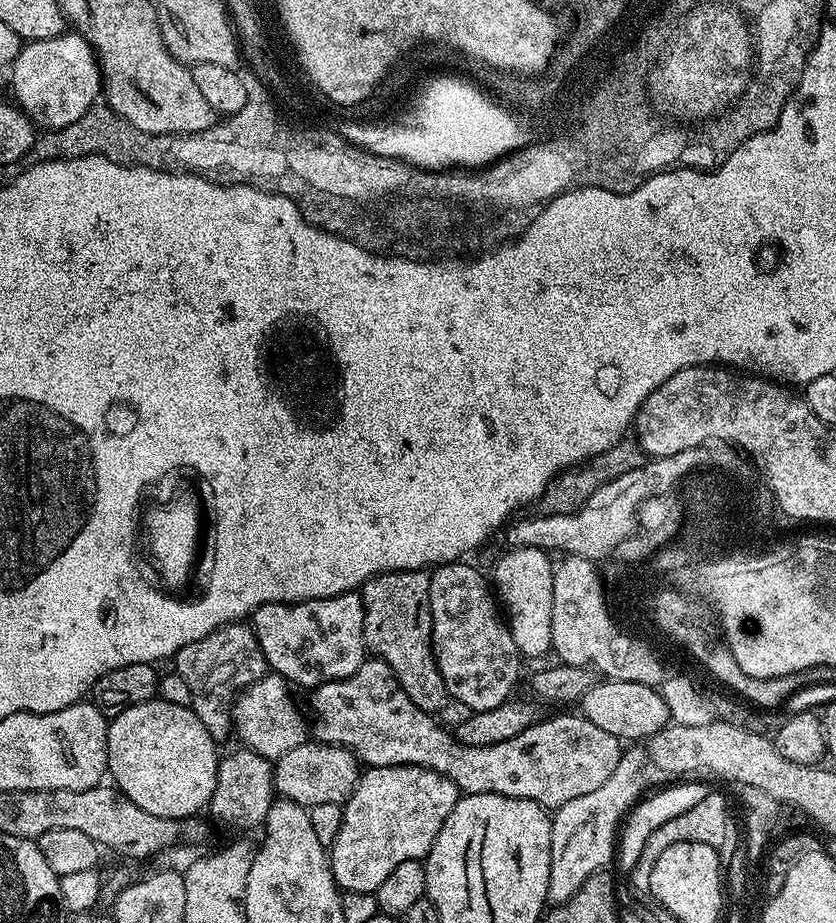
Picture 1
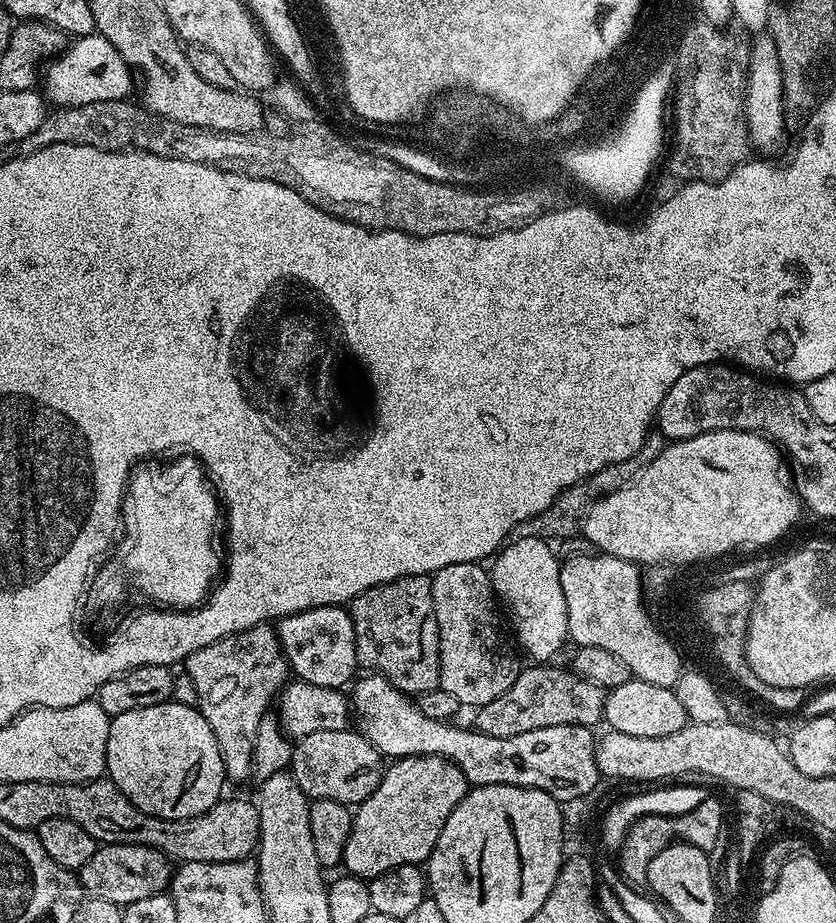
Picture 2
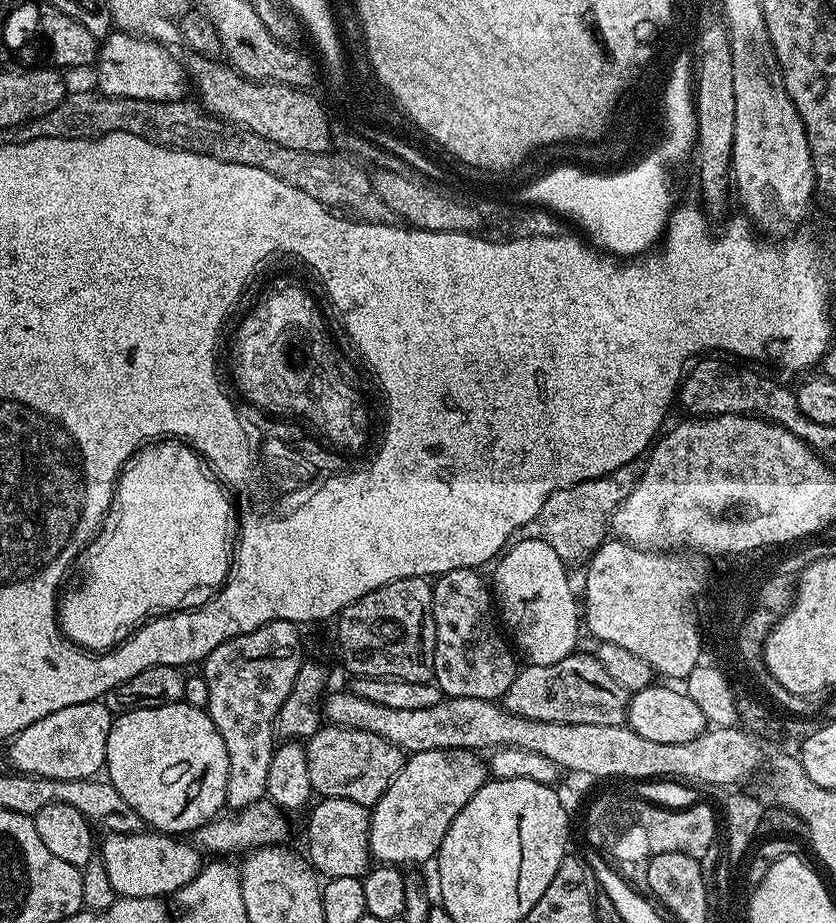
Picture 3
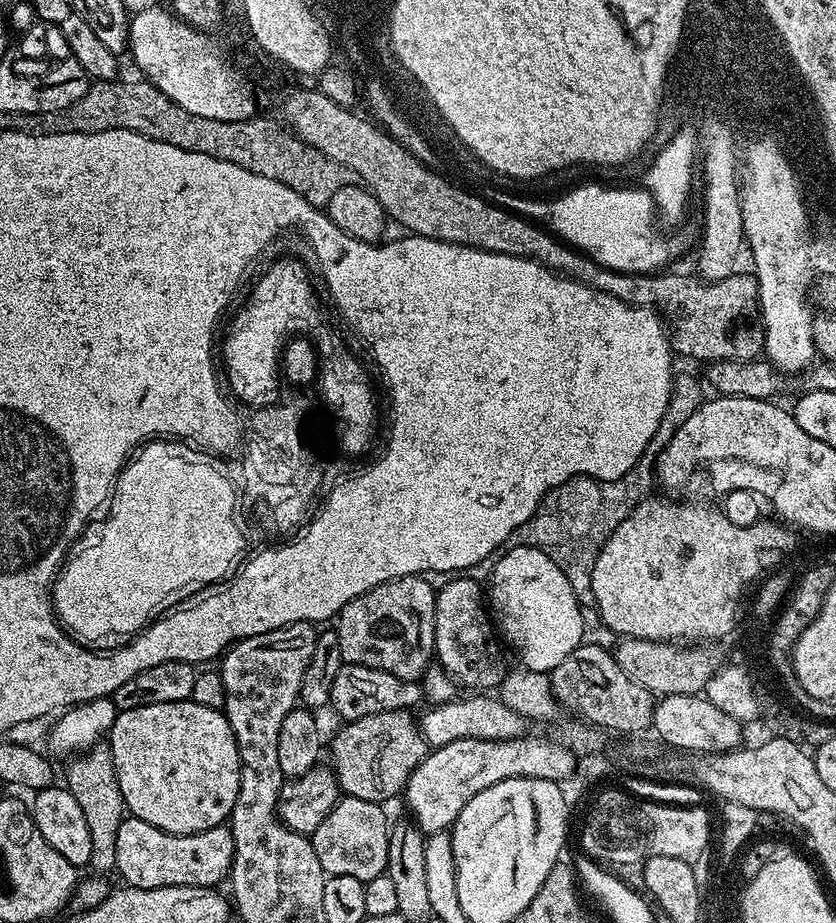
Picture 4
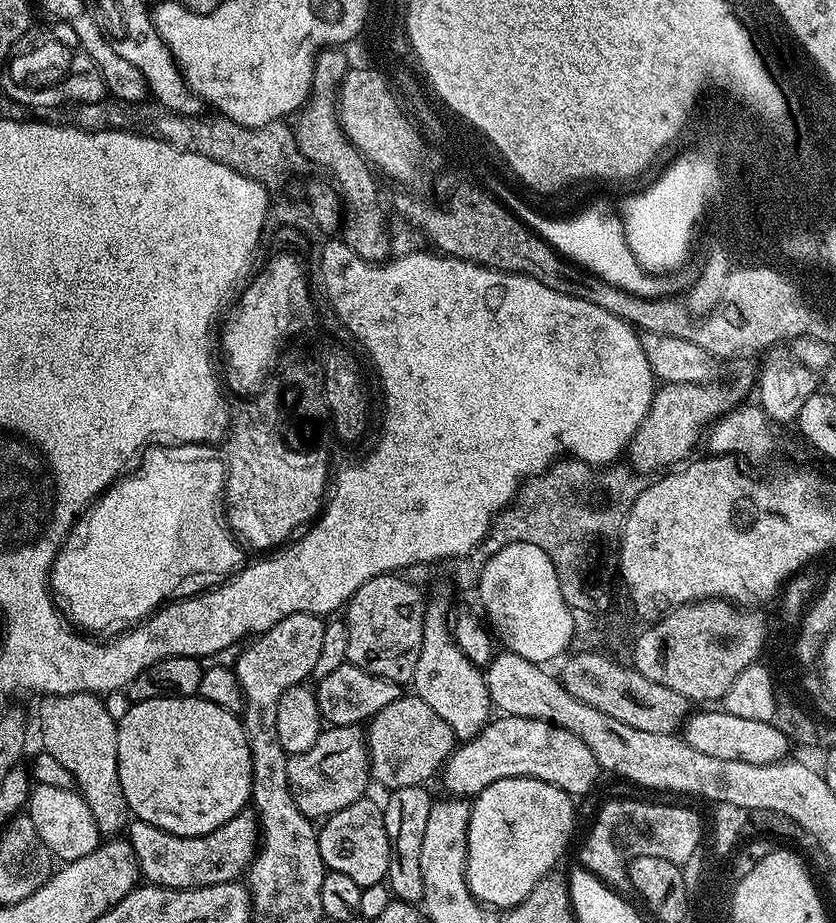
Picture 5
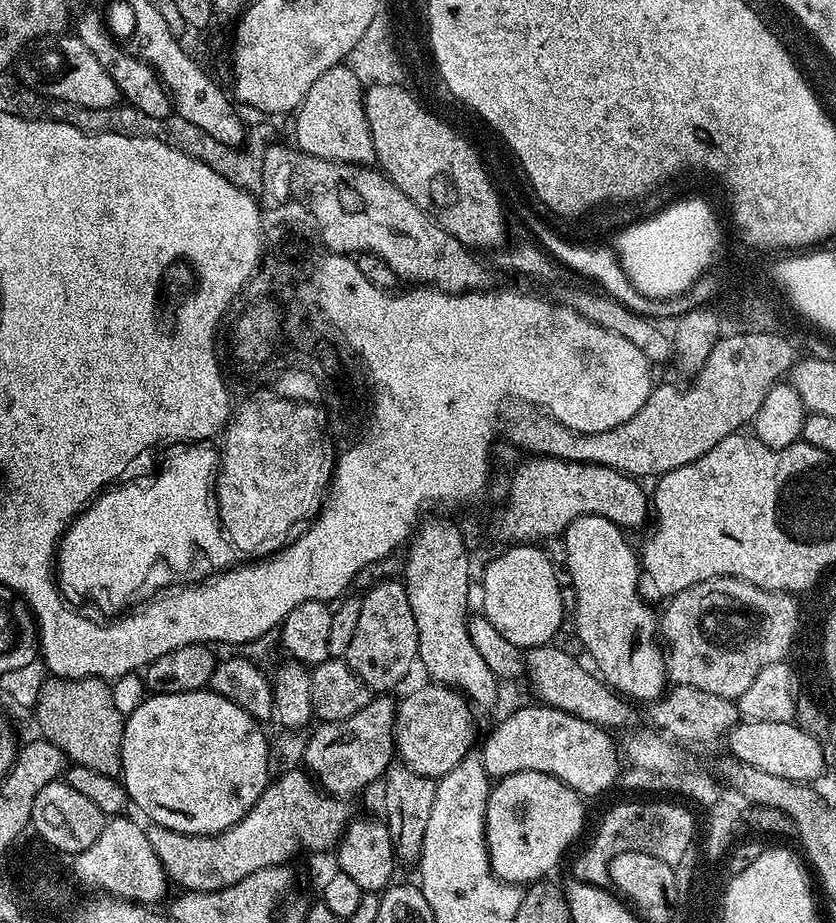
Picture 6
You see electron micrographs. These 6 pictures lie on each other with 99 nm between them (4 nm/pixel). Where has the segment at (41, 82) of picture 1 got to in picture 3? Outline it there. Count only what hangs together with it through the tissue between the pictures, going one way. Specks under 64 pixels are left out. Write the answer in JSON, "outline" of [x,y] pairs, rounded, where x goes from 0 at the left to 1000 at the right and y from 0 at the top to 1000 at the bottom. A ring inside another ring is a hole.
{"outline":[[[135,33],[123,40],[120,59],[115,63],[112,77],[118,99],[127,104],[145,104],[161,108],[183,108],[201,111],[219,109],[220,91],[222,95],[222,74],[205,61],[202,53],[172,39],[161,39],[158,35]]]}

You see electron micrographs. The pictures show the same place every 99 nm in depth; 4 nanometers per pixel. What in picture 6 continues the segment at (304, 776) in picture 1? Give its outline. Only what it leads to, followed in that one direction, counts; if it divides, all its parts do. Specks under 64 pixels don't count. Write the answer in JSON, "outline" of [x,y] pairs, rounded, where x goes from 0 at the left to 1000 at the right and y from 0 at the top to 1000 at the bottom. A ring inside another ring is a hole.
{"outline":[[[507,739],[474,764],[471,810],[484,830],[502,841],[525,843],[538,839],[557,817],[571,809],[569,780],[559,754],[532,741]]]}

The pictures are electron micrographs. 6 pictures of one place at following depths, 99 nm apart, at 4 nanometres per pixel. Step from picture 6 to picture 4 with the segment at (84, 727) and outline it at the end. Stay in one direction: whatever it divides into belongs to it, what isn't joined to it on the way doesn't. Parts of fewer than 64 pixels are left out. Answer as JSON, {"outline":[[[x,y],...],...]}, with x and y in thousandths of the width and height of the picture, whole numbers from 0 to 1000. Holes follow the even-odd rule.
{"outline":[[[115,806],[104,811],[102,817],[103,819],[90,820],[81,826],[84,828],[77,849],[92,866],[93,873],[97,874],[98,882],[102,883],[103,893],[108,897],[106,941],[115,947],[132,947],[138,944],[140,934],[138,913],[140,912],[141,897],[151,883],[148,866],[145,854],[141,852],[133,811],[126,807]]]}

